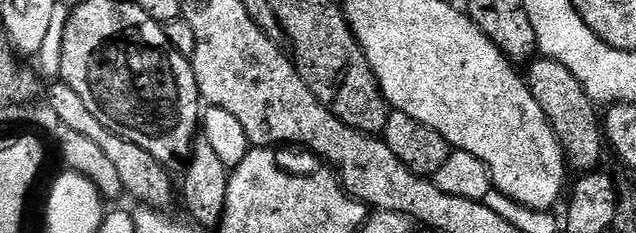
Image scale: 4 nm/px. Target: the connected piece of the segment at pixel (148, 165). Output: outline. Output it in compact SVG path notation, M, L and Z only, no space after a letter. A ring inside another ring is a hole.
M56 80L51 83L48 90L47 109L56 118L57 123L63 128L71 128L73 132L78 132L81 136L86 136L89 140L94 140L98 148L102 148L102 153L113 162L114 168L118 171L118 177L122 179L125 191L148 208L168 208L172 202L172 182L168 179L169 167L164 166L150 152L138 148L138 144L130 144L122 136L110 132L106 124L98 124L98 119L90 112L90 108L85 104L78 92L70 88L63 80Z

